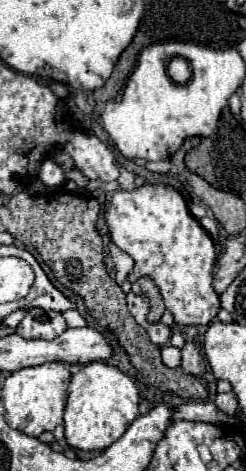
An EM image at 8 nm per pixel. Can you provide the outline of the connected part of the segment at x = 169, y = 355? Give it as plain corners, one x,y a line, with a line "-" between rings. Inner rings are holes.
162,346
162,362
168,368
178,368
180,366
180,350
174,346

